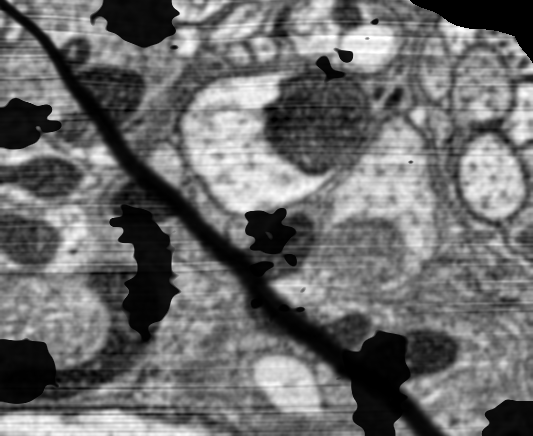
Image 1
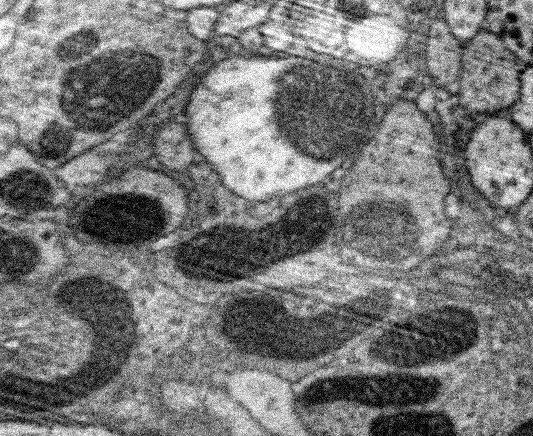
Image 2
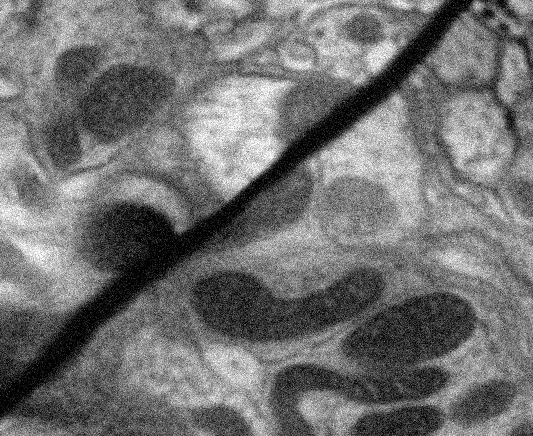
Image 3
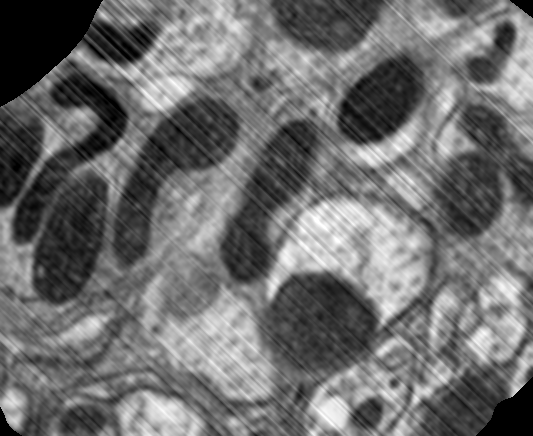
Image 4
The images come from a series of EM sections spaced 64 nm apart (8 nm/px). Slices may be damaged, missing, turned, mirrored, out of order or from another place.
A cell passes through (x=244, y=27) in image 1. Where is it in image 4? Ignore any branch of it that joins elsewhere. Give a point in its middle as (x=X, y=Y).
(x=443, y=307)

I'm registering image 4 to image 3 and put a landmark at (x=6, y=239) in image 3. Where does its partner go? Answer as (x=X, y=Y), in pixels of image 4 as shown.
(x=461, y=16)

